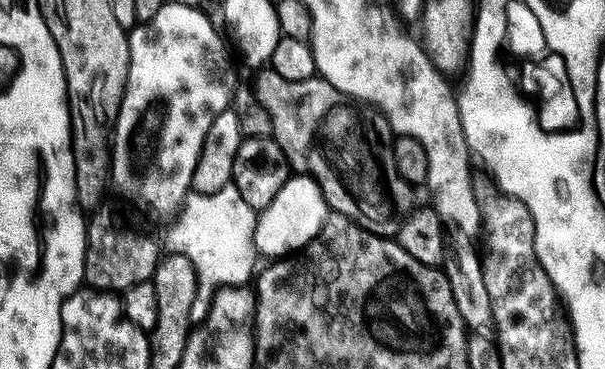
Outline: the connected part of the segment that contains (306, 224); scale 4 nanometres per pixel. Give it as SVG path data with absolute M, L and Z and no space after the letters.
M291 175L280 187L276 199L268 203L258 213L258 222L254 228L254 248L266 259L282 259L293 255L313 239L324 227L328 216L328 206L320 187L305 175Z

